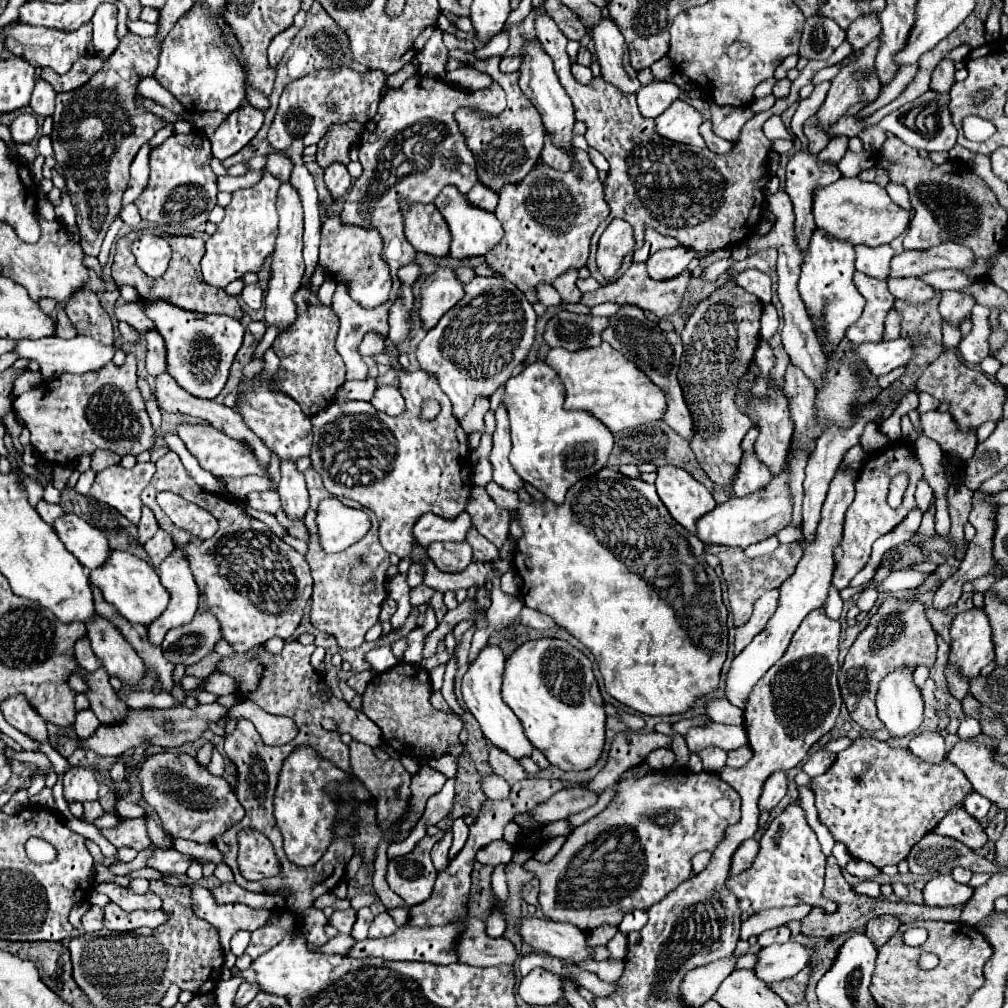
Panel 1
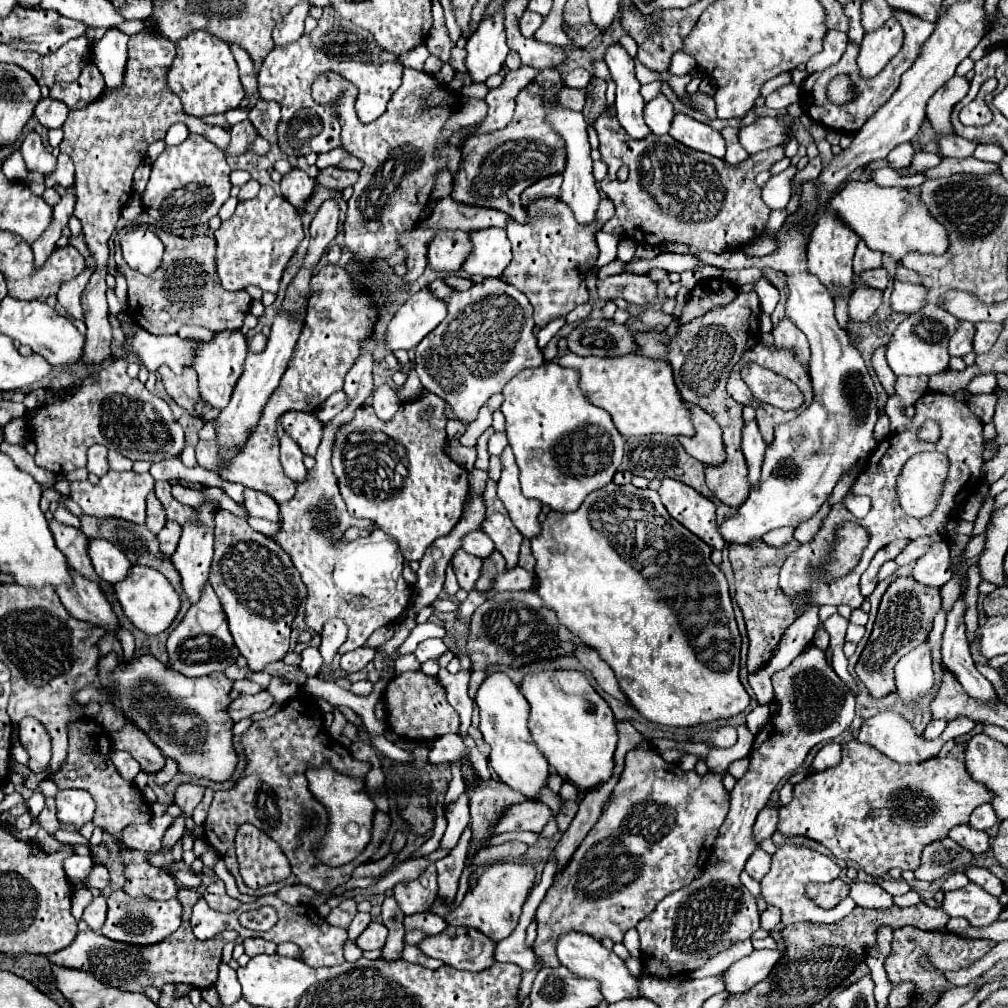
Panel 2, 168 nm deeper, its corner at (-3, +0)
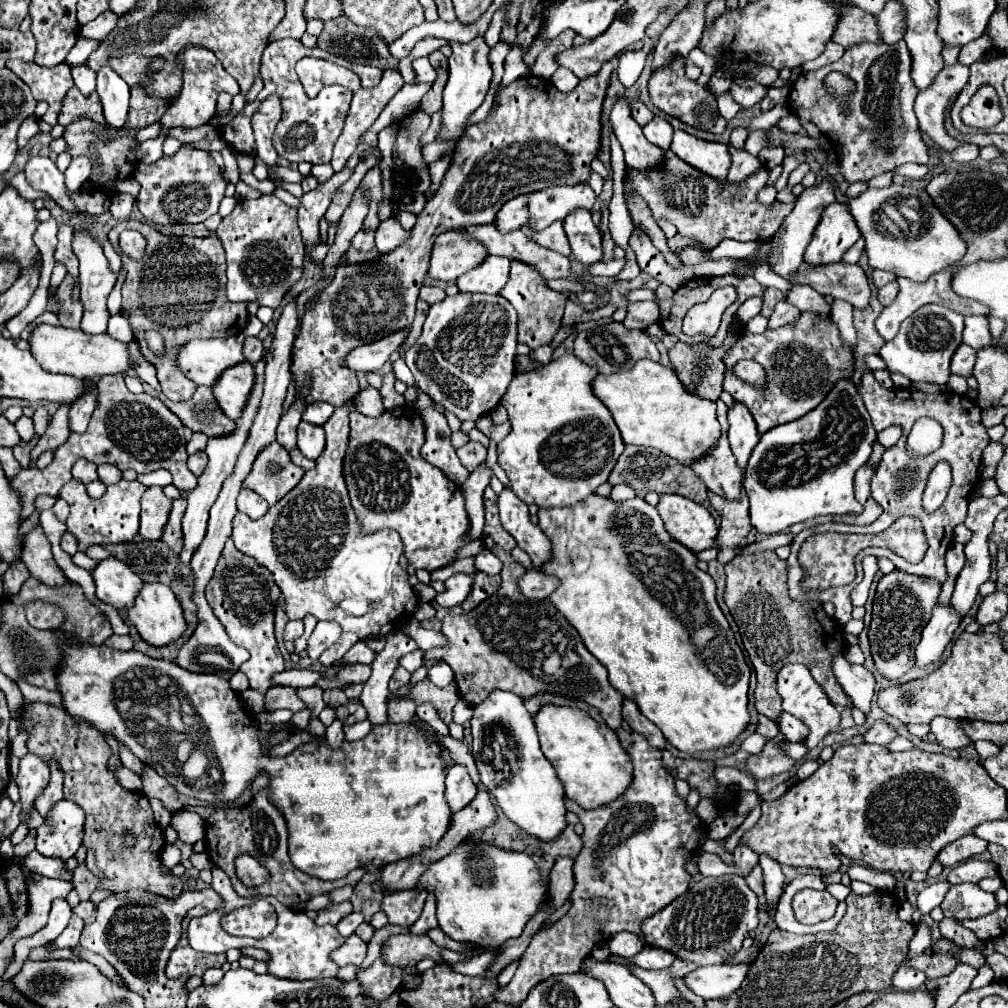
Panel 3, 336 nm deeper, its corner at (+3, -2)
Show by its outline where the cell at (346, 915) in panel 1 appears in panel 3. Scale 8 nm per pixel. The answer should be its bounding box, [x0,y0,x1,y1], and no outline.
[316,900,352,926]

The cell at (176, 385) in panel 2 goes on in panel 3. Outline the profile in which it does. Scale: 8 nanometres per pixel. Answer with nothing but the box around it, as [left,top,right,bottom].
[160,386,232,436]

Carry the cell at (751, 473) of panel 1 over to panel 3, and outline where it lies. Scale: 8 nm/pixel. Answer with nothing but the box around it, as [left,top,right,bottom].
[728,402,760,470]

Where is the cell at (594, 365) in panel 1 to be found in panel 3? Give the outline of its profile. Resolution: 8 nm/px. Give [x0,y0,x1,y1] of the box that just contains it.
[592,360,720,466]

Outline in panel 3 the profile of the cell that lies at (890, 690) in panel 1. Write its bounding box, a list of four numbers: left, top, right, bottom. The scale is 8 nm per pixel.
[916,606,960,668]

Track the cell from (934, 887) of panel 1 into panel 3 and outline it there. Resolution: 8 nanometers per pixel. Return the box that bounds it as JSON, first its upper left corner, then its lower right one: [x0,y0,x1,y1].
[940,884,998,920]

